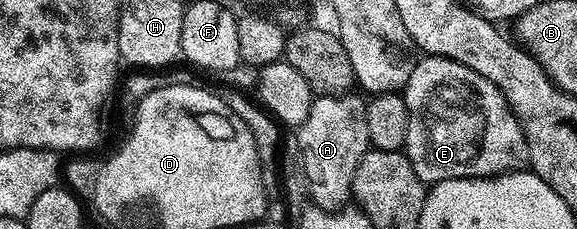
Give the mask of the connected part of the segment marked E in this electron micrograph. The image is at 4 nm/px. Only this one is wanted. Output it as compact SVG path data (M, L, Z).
M438 55L418 58L403 94L407 105L407 113L409 114L407 117L407 141L403 153L411 161L415 173L422 183L432 185L448 179L483 179L510 171L524 171L529 167L529 150L527 149L527 141L521 128L521 122L513 116L513 110L507 105L500 89L495 85L491 85L491 81L487 81L487 77L479 77L479 73L475 73L475 69L467 69L467 65L459 65L459 61L451 61Z

